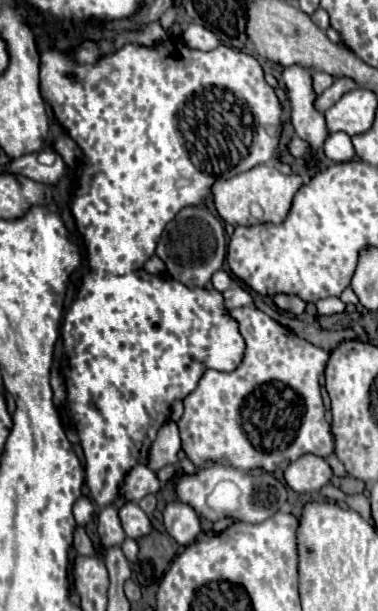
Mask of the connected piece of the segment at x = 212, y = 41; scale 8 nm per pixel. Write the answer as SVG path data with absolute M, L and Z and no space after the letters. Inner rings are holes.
M194 22L188 24L182 38L190 48L196 48L196 50L214 50L218 46L216 36L208 28L204 28L200 24L194 24Z

